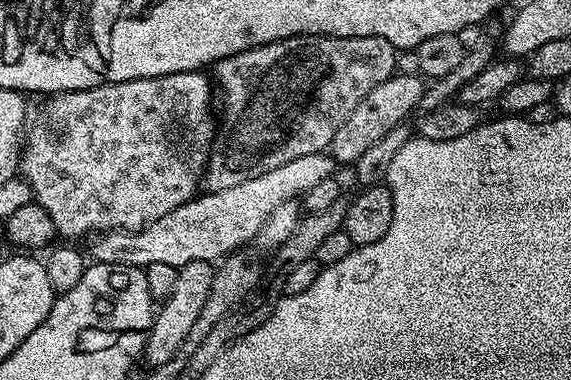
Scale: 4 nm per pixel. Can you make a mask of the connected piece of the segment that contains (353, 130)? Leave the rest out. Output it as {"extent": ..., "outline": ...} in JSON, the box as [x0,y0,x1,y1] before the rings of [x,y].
{"extent":[328,74,424,166],"outline":[[[395,74],[380,82],[380,86],[368,90],[368,94],[356,106],[356,110],[352,110],[348,118],[344,118],[340,130],[336,130],[336,138],[332,138],[328,152],[334,157],[335,165],[352,166],[379,138],[384,138],[388,130],[405,125],[407,123],[405,120],[410,115],[413,117],[416,109],[421,105],[423,87],[424,80],[421,75]]]}

